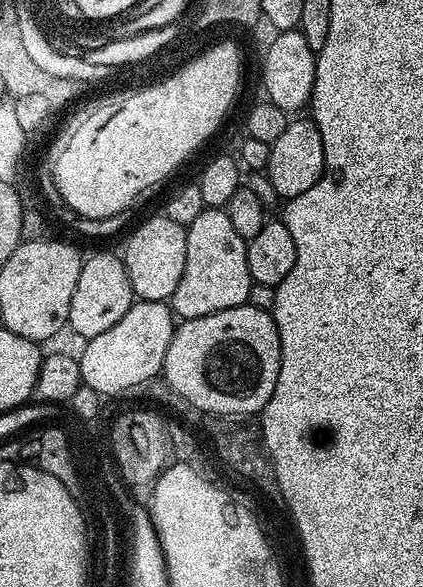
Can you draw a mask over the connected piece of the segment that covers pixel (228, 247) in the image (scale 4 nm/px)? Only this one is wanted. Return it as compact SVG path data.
M206 207L194 223L187 227L186 267L178 287L170 298L170 308L177 318L189 321L202 315L214 315L230 307L248 304L248 296L253 287L250 267L246 263L248 246L234 231L231 216L223 208Z

